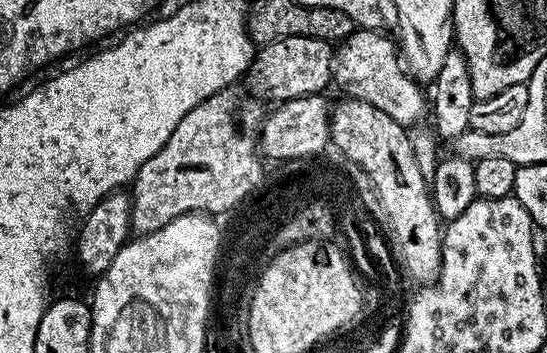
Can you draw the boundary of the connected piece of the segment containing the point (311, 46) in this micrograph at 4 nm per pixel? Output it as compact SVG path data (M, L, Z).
M285 36L285 40L270 42L268 46L259 46L257 53L245 73L246 89L252 98L308 98L310 94L323 94L326 86L333 82L331 59L332 43L325 40L313 40L309 36Z

